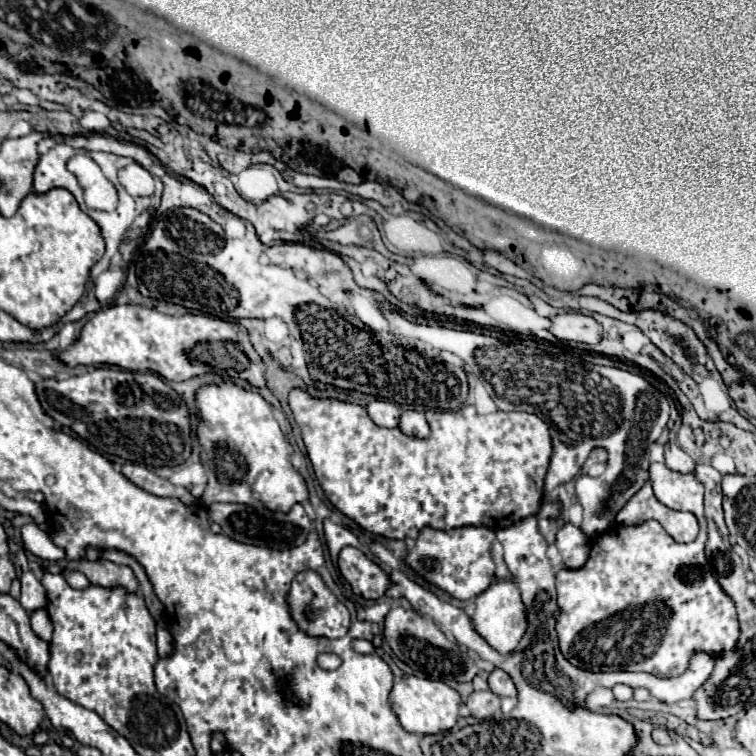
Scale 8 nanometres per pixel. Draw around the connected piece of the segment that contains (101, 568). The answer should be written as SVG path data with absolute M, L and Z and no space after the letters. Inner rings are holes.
M68 560L66 568L70 570L80 570L86 574L86 578L92 584L98 586L124 586L128 592L136 592L138 588L138 580L134 576L134 572L128 566L118 566L114 562L106 562L106 560Z

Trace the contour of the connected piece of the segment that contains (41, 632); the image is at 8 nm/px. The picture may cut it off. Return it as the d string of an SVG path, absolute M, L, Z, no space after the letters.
M36 610L30 616L30 620L32 620L32 630L38 634L38 638L42 638L44 642L50 642L50 638L52 638L52 622L50 622L46 610Z

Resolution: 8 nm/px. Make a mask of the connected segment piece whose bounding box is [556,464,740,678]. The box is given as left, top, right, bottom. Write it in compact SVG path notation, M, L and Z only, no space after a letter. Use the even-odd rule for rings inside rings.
M650 464L650 480L658 502L672 510L692 512L698 520L700 532L694 542L678 544L656 520L648 520L640 526L626 528L614 524L600 538L594 540L588 562L578 570L562 568L556 574L558 592L558 624L560 650L568 662L592 672L650 672L662 678L678 676L686 670L694 652L706 652L718 656L720 652L734 650L740 634L734 602L724 594L720 584L710 572L710 564L704 554L706 546L706 520L704 520L704 488L694 474L680 474L668 470L664 464Z

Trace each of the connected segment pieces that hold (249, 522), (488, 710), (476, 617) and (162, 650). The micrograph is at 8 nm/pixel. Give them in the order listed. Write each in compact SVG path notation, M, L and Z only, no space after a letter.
M212 504L208 510L210 510L210 518L216 524L220 524L226 536L244 544L266 546L272 550L290 550L294 546L300 546L302 542L306 542L312 530L312 520L306 516L302 504L294 504L290 512L278 512L278 510L268 510L262 506L248 506L248 504Z
M490 690L472 692L466 700L466 706L470 708L470 712L476 720L486 720L486 718L492 718L492 714L496 710L500 710L500 698Z
M498 580L498 582L492 582L482 594L478 594L474 598L476 602L476 610L472 614L472 622L474 622L474 630L478 630L478 634L494 648L498 650L500 654L508 654L512 652L520 638L524 636L526 632L526 608L522 604L522 598L520 598L520 590L518 586L512 582L512 580Z
M164 626L158 628L156 636L158 636L158 642L156 642L156 644L158 644L158 656L160 656L160 658L166 658L166 656L172 652L172 648L174 648L174 640L172 640L170 632L168 632Z

